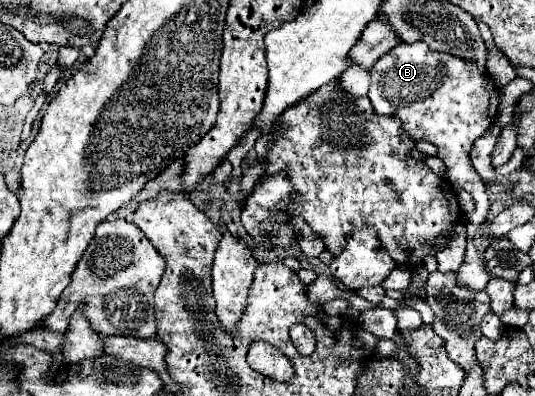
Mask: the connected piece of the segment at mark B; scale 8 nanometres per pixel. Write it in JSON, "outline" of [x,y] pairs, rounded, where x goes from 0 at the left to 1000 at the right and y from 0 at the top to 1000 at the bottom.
{"outline":[[[746,109],[727,134],[720,134],[720,144],[712,144],[712,154],[705,154],[705,164],[697,164],[693,220],[690,220],[686,245],[697,260],[697,285],[735,290],[735,295],[750,301],[753,341],[761,341],[772,356],[802,356],[817,371],[821,402],[839,427],[839,457],[847,462],[847,472],[869,477],[873,487],[880,487],[880,497],[888,508],[888,533],[869,553],[873,593],[884,593],[884,604],[888,604],[892,588],[903,588],[899,573],[914,543],[918,513],[914,513],[903,452],[892,442],[892,432],[880,417],[877,381],[880,381],[884,361],[921,316],[925,290],[929,290],[933,225],[925,220],[914,184],[895,179],[888,154],[869,154],[869,149],[847,144],[839,134],[817,134],[817,129],[802,124],[794,109]]]}

